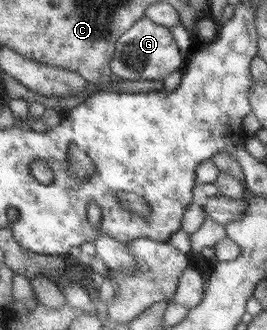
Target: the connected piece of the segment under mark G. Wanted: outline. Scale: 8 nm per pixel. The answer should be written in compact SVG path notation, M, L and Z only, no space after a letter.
M143 16L118 38L111 64L117 79L157 80L173 74L177 69L185 69L187 58L179 51L169 28Z

